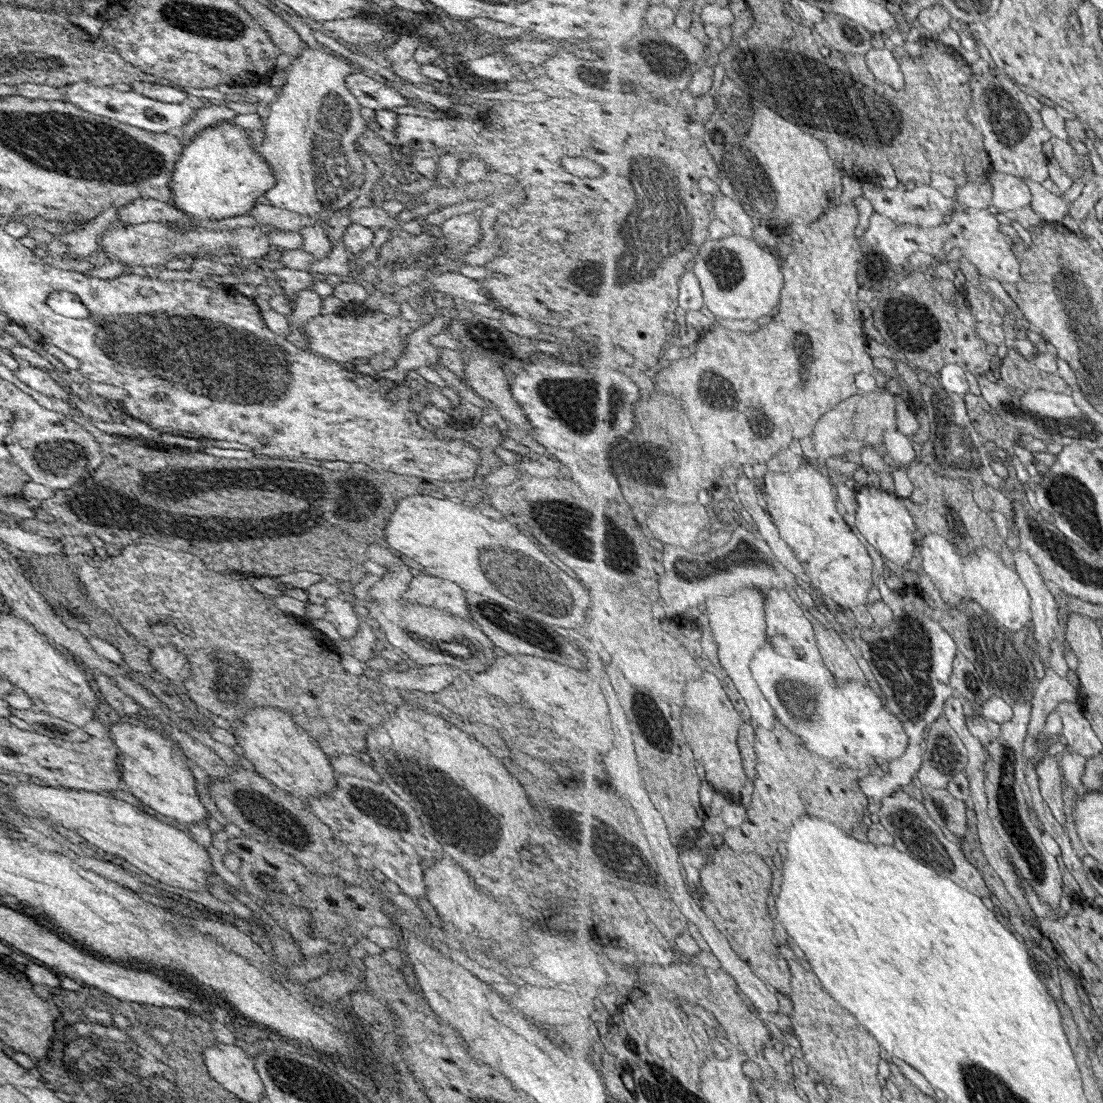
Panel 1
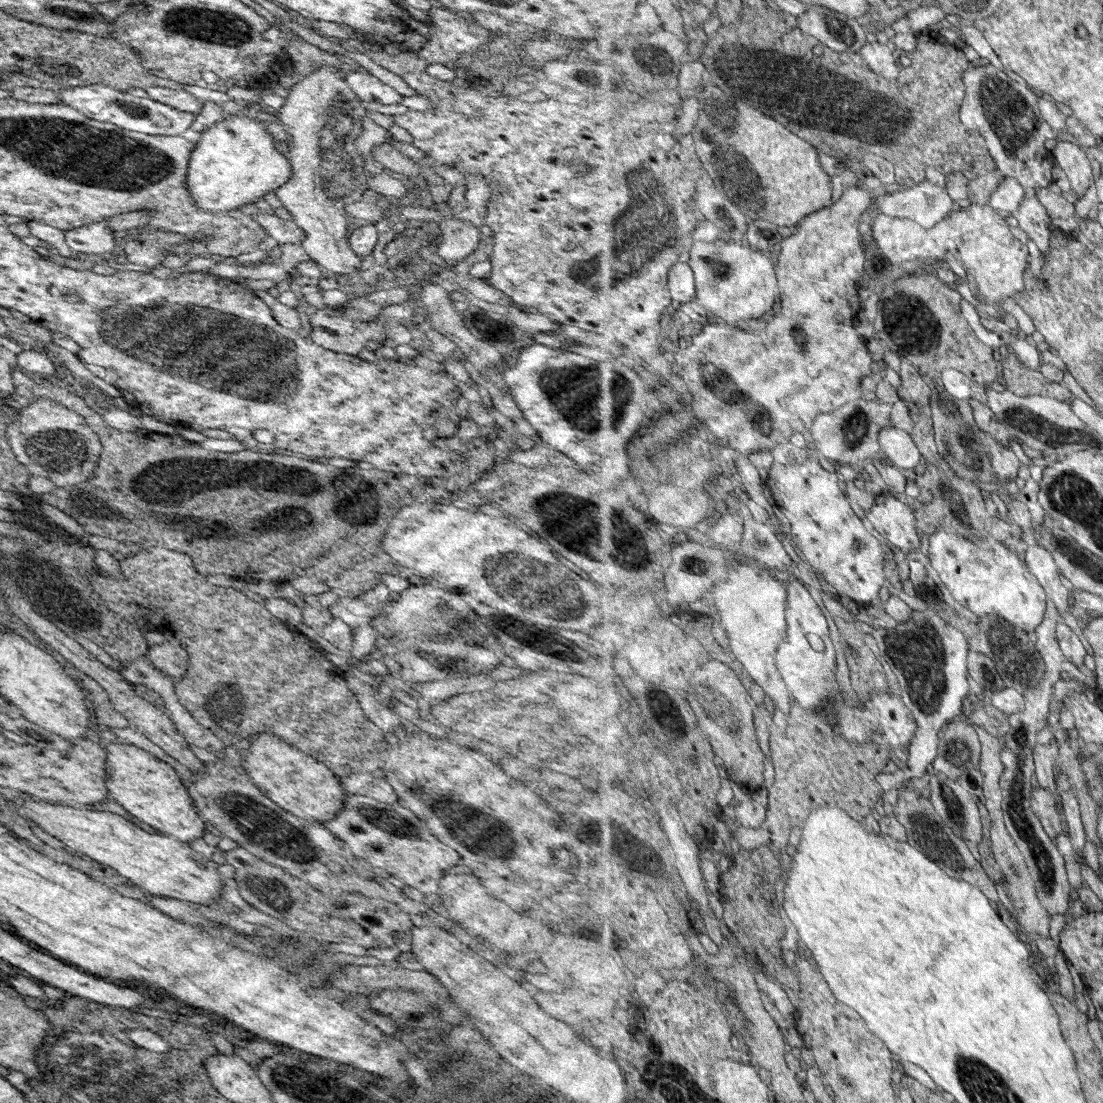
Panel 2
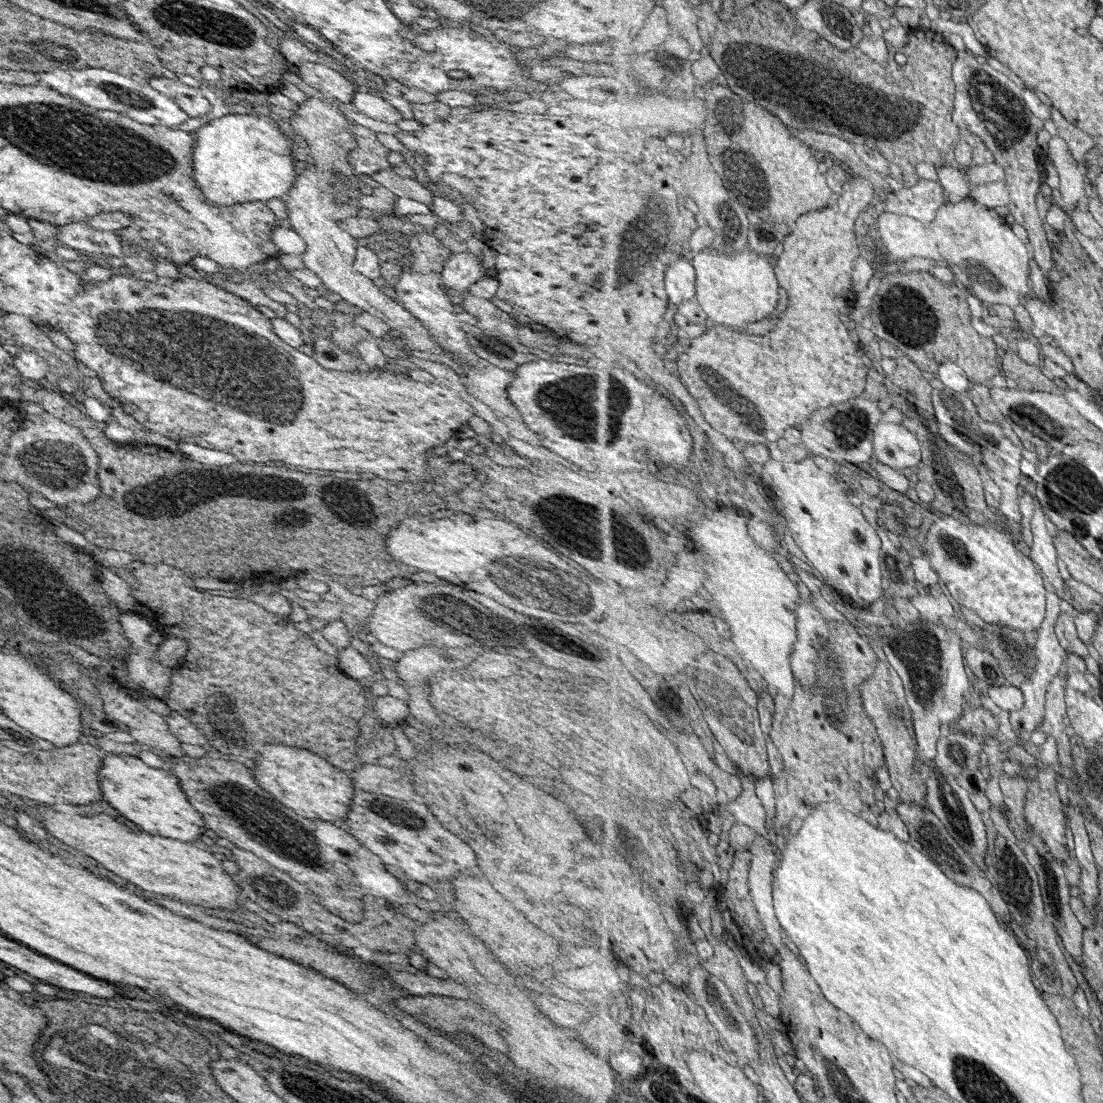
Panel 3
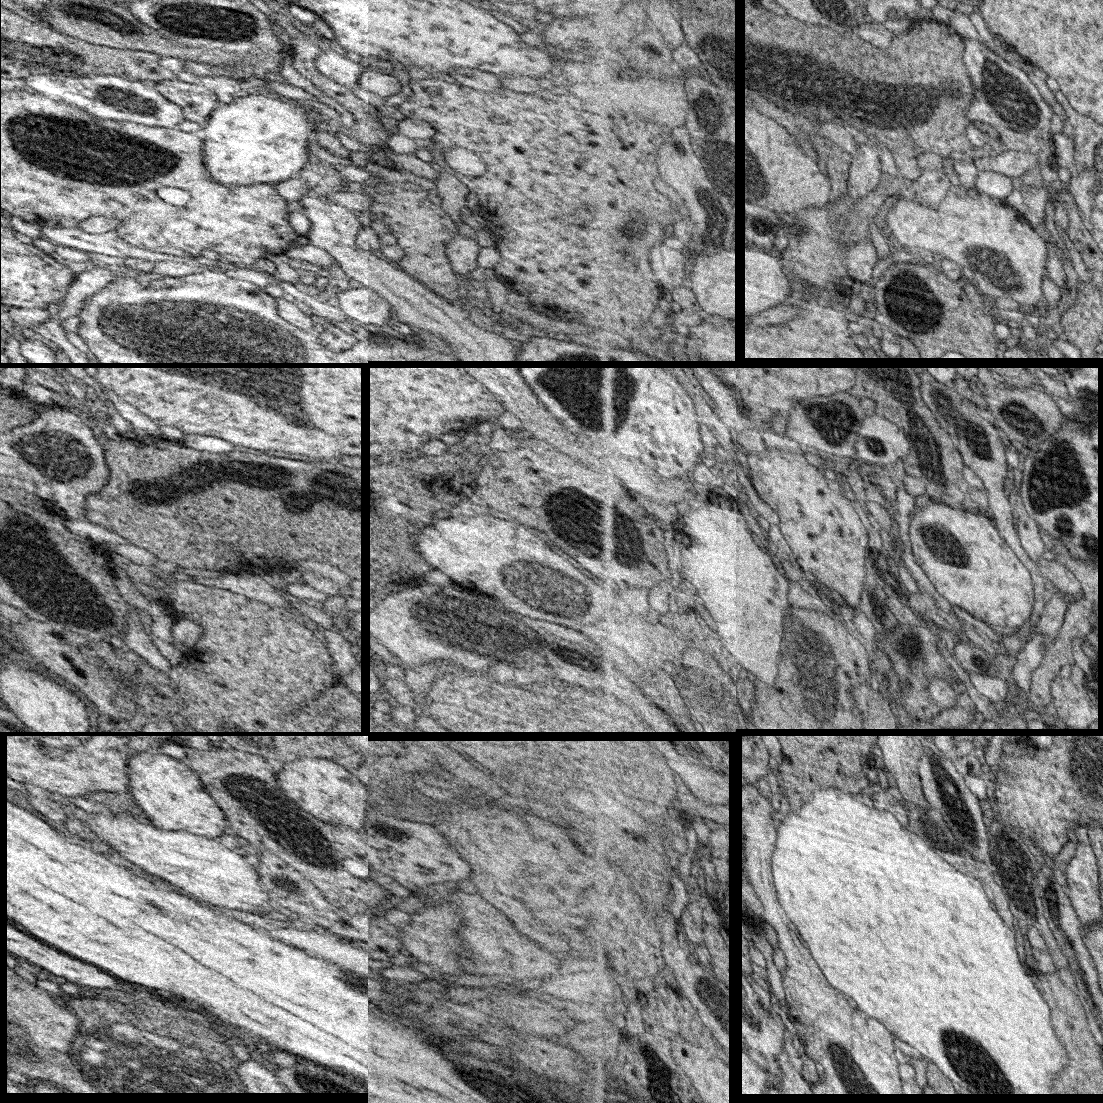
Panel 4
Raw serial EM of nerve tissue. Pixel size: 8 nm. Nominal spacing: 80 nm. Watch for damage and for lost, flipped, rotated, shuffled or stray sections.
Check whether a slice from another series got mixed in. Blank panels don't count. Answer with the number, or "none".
none

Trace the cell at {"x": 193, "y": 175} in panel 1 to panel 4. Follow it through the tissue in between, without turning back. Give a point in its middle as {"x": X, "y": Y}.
{"x": 258, "y": 139}

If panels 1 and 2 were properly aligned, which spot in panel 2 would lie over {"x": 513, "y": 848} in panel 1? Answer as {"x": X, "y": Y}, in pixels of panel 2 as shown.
{"x": 531, "y": 852}

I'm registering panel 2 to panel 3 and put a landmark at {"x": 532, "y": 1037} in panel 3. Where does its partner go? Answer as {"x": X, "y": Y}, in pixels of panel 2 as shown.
{"x": 528, "y": 1034}

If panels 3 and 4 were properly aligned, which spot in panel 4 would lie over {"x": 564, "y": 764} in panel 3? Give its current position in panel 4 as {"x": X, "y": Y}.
{"x": 551, "y": 779}

